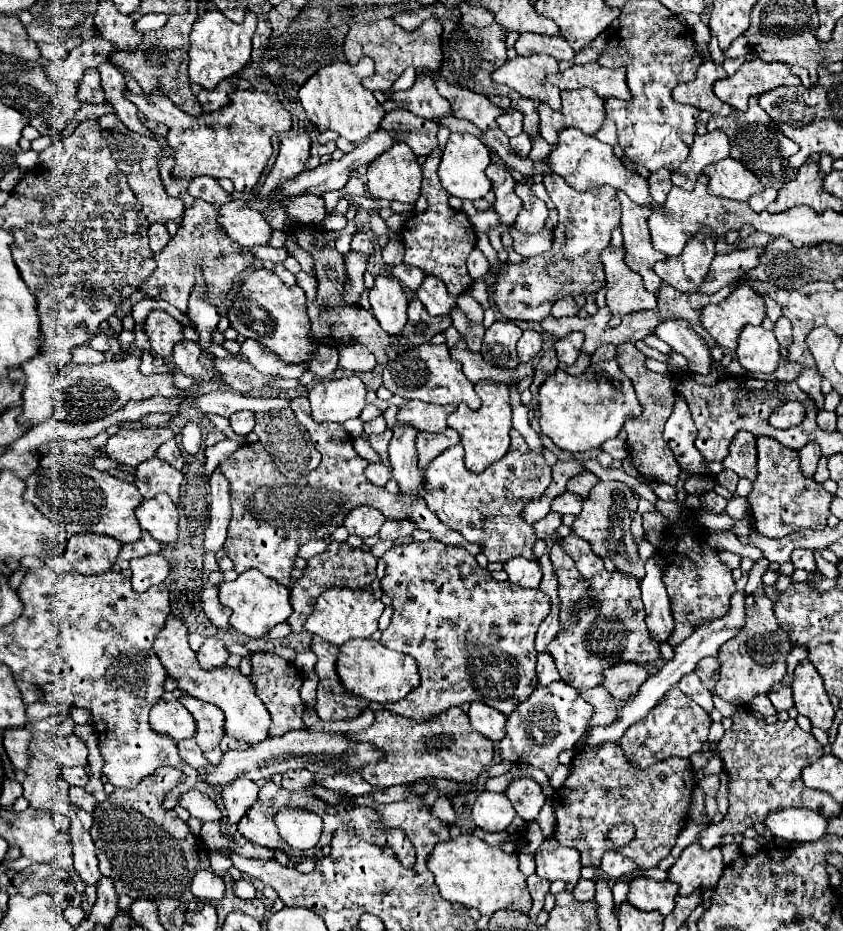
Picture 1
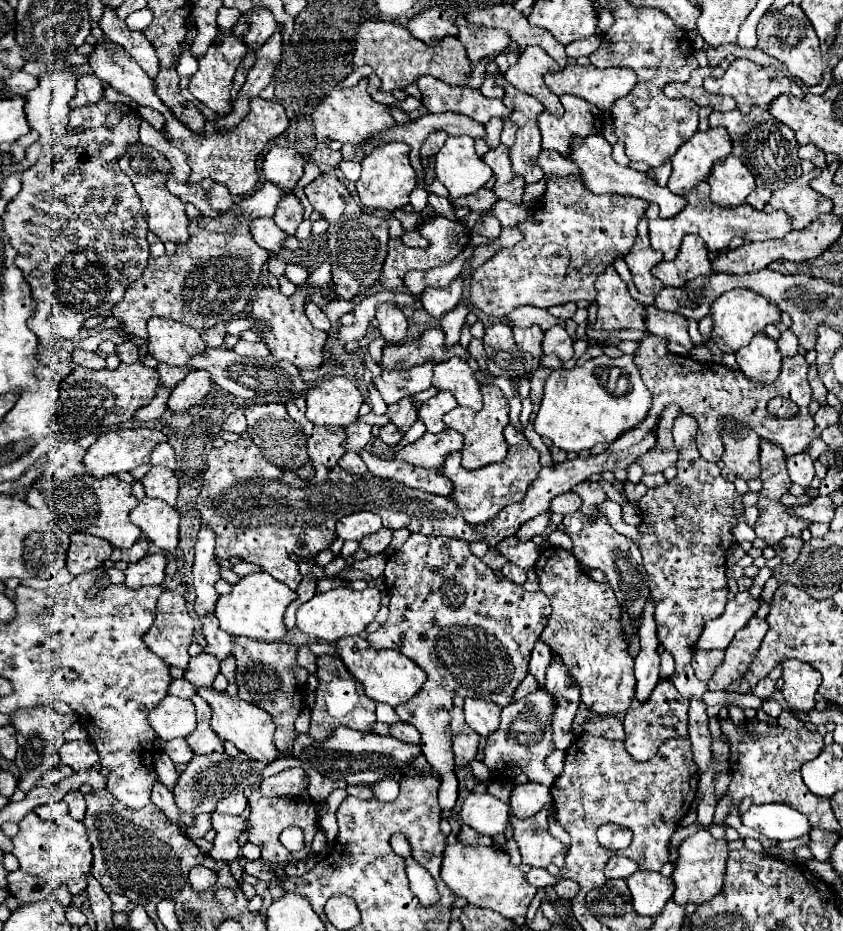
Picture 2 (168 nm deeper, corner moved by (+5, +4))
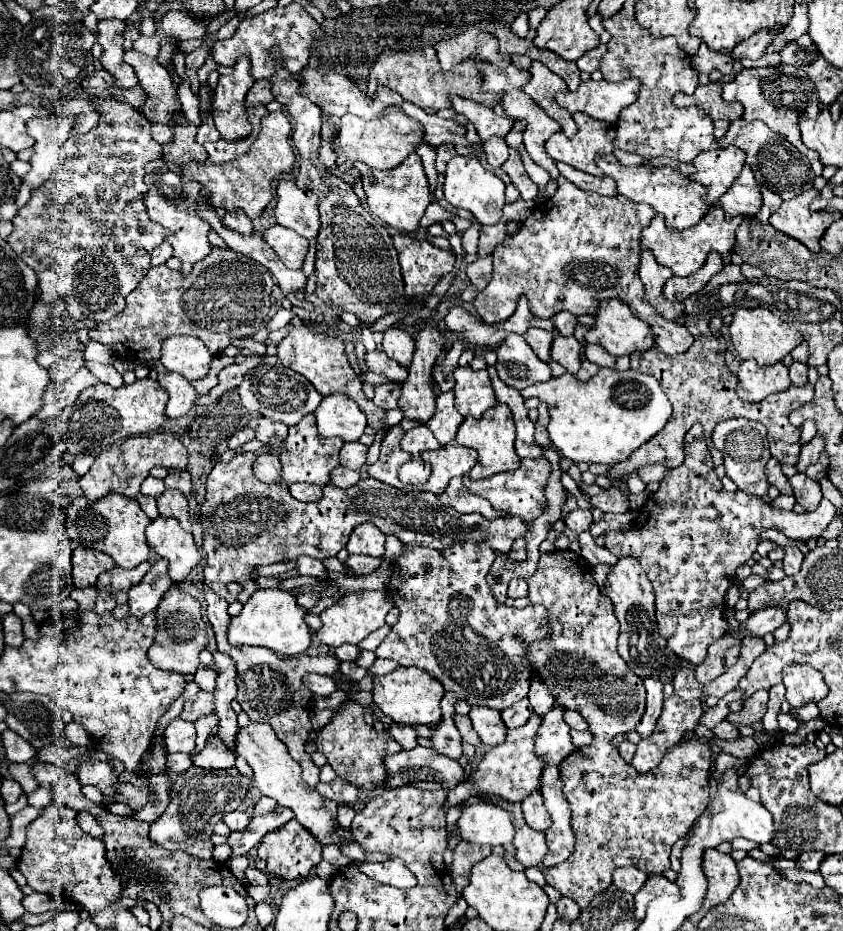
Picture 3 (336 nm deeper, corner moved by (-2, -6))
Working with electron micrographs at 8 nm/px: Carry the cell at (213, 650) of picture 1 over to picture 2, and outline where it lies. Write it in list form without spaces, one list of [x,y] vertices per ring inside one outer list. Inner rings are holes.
[[[200,654],[190,660],[184,678],[190,684],[194,684],[196,688],[208,688],[214,682],[218,672],[220,672],[220,664],[216,664],[216,660],[212,660],[212,656]]]

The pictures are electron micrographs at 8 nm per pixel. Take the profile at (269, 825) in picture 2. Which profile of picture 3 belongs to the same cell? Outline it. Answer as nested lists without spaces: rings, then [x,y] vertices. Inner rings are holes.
[[[293,818],[291,822],[287,822],[287,826],[281,826],[279,830],[265,834],[265,838],[257,848],[257,854],[267,862],[267,874],[271,876],[277,876],[283,880],[307,878],[311,868],[321,862],[321,842]]]

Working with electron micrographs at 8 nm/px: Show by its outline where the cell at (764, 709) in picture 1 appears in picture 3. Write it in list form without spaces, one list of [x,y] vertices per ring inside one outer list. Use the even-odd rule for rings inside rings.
[[[779,712],[779,728],[783,732],[795,732],[799,726],[799,722],[795,722],[795,718],[791,714],[785,714],[785,712]]]

